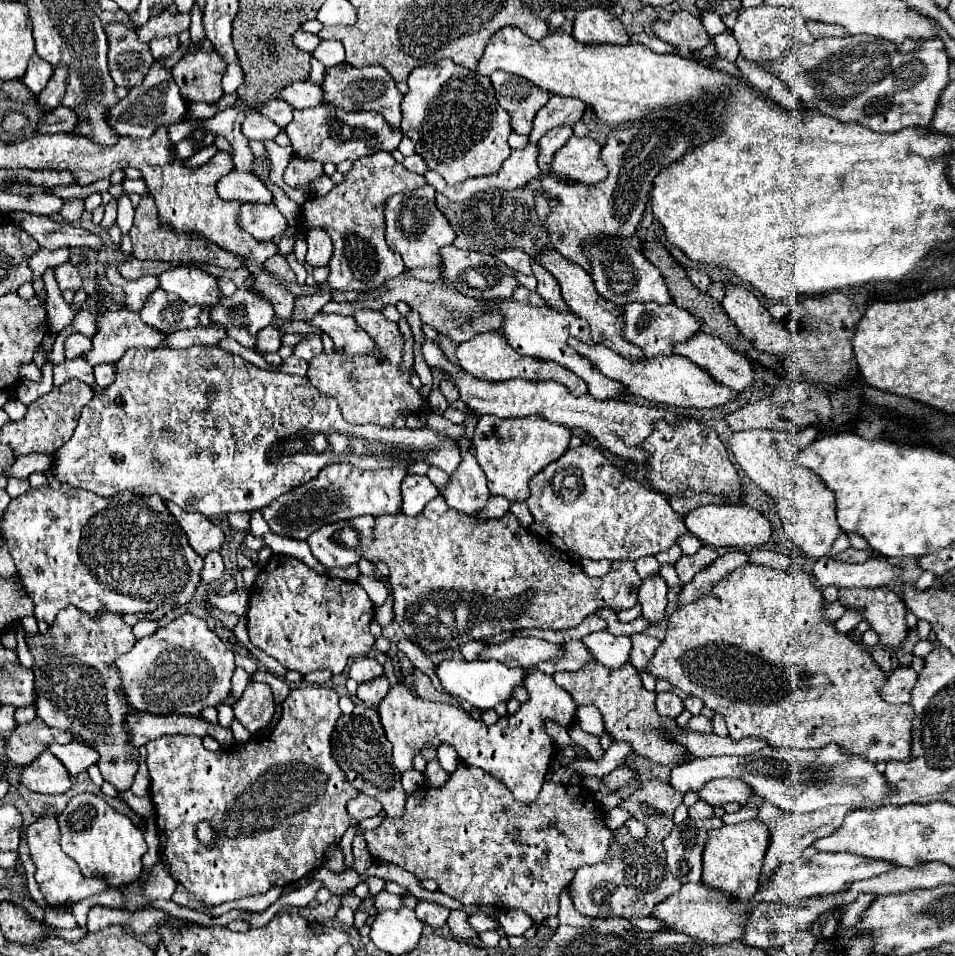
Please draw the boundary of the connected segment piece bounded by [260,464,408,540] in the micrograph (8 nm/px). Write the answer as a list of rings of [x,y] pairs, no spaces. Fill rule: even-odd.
[[[330,464],[314,482],[282,494],[270,506],[262,508],[260,514],[268,522],[270,530],[278,536],[306,540],[314,530],[326,526],[328,522],[340,522],[344,518],[356,518],[360,514],[396,514],[400,506],[400,484],[406,476],[408,464],[384,468],[384,470],[358,470],[346,464]]]

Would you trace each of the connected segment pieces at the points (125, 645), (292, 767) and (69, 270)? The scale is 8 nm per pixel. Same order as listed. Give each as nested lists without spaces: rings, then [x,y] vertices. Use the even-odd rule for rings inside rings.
[[[68,606],[58,612],[54,626],[50,626],[46,634],[36,634],[26,638],[26,642],[36,660],[34,688],[38,690],[38,718],[52,728],[80,734],[102,754],[102,762],[98,764],[102,778],[118,792],[130,790],[134,774],[138,772],[138,752],[126,742],[122,718],[134,710],[130,710],[122,698],[114,658],[132,650],[136,642],[132,626],[124,624],[120,614],[100,614],[100,618],[90,620],[80,610],[74,610],[74,606]]]
[[[304,686],[304,688],[296,688],[290,692],[290,696],[282,702],[282,718],[278,720],[276,728],[268,734],[268,736],[260,736],[254,738],[246,744],[234,744],[234,750],[218,750],[218,752],[210,752],[202,746],[202,738],[198,736],[162,736],[156,738],[152,742],[146,744],[148,748],[148,770],[150,770],[150,796],[156,804],[156,818],[158,818],[158,830],[160,830],[160,858],[164,862],[170,864],[170,874],[188,890],[192,892],[202,904],[206,906],[220,906],[224,902],[232,902],[232,900],[240,900],[246,896],[256,896],[256,894],[264,894],[270,888],[278,888],[278,886],[288,886],[296,880],[300,880],[302,876],[308,876],[310,872],[318,870],[324,860],[326,860],[326,848],[336,844],[336,840],[340,840],[344,836],[344,832],[350,826],[356,826],[356,822],[350,818],[348,810],[346,810],[346,802],[356,798],[356,790],[346,790],[346,774],[340,770],[340,766],[336,764],[336,760],[332,758],[332,750],[330,750],[330,734],[334,732],[334,726],[338,722],[338,718],[342,716],[339,707],[339,695],[330,688],[324,686]],[[208,820],[212,822],[212,826],[216,828],[216,844],[214,848],[204,848],[200,844],[200,840],[196,838],[196,824]]]
[[[68,260],[60,266],[54,268],[54,276],[56,276],[56,282],[60,286],[60,290],[80,290],[82,288],[82,280],[80,280],[80,274],[78,274],[78,268]]]

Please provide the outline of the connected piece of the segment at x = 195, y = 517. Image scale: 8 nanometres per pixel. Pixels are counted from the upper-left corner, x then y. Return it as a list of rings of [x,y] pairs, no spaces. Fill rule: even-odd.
[[[166,502],[174,518],[178,520],[180,528],[186,532],[190,546],[204,558],[210,552],[220,552],[224,546],[224,532],[214,526],[208,518],[202,518],[202,514],[190,514],[184,512],[180,506],[174,506],[174,502]]]

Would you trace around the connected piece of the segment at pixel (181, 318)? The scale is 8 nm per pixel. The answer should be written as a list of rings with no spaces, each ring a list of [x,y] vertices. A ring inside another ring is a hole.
[[[158,288],[146,300],[146,306],[140,312],[140,320],[158,332],[170,334],[182,328],[196,328],[200,312],[200,306],[190,306],[182,302],[182,298],[170,296]]]

